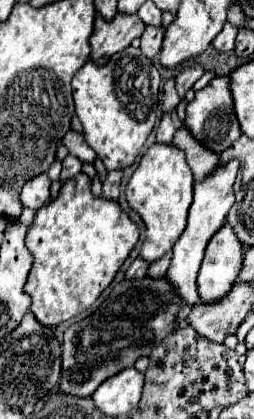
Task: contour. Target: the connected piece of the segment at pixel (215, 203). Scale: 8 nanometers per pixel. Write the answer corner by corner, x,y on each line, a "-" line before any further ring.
230,161
228,165
218,165
218,169
212,175
208,175
208,179
204,179
202,183
194,183
194,201
190,205
188,225
174,245
172,263
166,271
166,279
174,287
174,293
180,295
182,305
194,307
198,301
196,275
198,275
198,269
200,269
200,263
204,259
210,239
216,235
216,231
220,231
226,225
226,215
230,207
234,205
232,183
236,179
236,173
238,173
238,161

